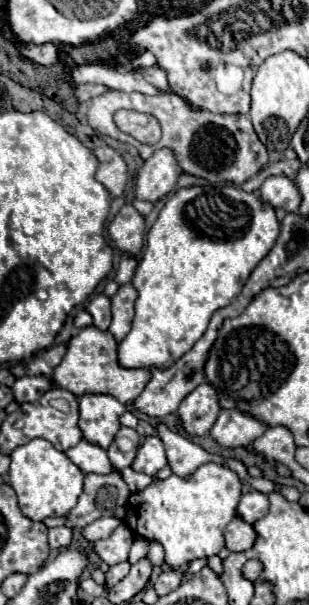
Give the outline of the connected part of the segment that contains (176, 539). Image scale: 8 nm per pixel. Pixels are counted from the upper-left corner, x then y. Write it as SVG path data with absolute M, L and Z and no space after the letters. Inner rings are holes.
M206 463L200 465L188 479L170 475L168 479L154 479L146 489L140 493L130 495L130 503L126 507L126 523L132 527L132 531L148 541L156 541L164 547L164 561L172 569L184 569L190 561L200 559L200 557L212 557L224 547L224 527L236 517L236 505L242 495L242 483L234 471L228 467L216 465L216 463Z

